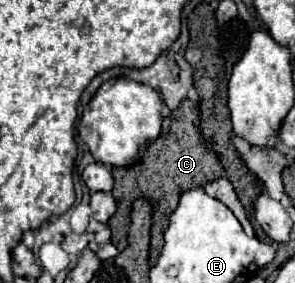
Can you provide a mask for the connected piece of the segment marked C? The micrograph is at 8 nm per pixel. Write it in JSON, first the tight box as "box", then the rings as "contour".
{"box":[108,99,224,265],"contour":[[[190,99],[182,101],[182,105],[166,117],[164,127],[162,127],[162,135],[154,143],[150,143],[150,147],[146,149],[146,155],[142,157],[142,159],[146,159],[146,163],[136,163],[132,167],[114,167],[112,169],[112,177],[114,177],[112,195],[118,203],[118,211],[108,221],[108,227],[112,229],[112,243],[118,245],[120,239],[126,237],[128,221],[130,221],[128,213],[132,209],[132,203],[140,197],[150,197],[148,201],[154,207],[150,265],[156,265],[156,259],[158,259],[162,245],[164,245],[162,235],[168,229],[168,213],[172,213],[176,209],[180,195],[188,189],[202,187],[208,181],[220,179],[224,175],[224,167],[220,165],[218,157],[202,145],[202,137],[200,137],[200,131],[196,131],[196,123],[200,123],[198,105]]]}

